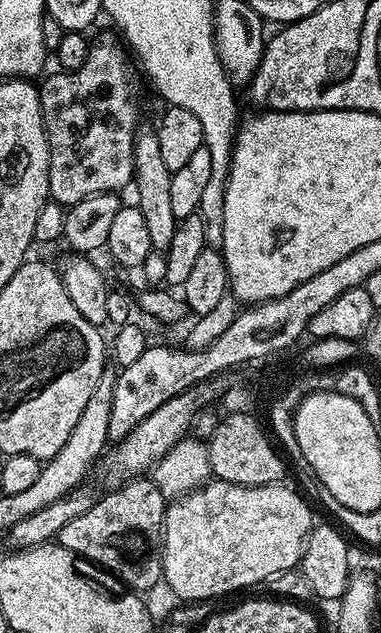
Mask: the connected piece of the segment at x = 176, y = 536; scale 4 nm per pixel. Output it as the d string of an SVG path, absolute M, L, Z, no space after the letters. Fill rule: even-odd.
M214 478L187 496L171 499L166 505L166 527L162 538L164 584L179 596L179 601L213 601L214 596L226 596L253 584L265 585L281 572L297 569L302 563L302 553L306 550L316 517L310 509L311 501L301 491L291 488L286 482L244 486Z

